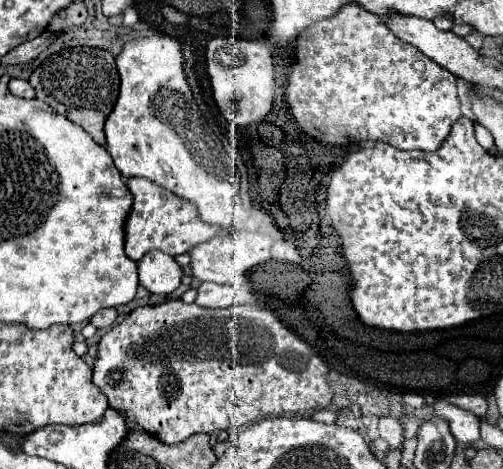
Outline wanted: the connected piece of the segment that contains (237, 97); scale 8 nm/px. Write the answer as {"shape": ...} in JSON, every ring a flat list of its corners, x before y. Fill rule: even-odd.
{"shape":[[213,38,207,44,207,74,213,86,213,98,221,114,237,126,249,126,265,120,273,104,273,58,263,40]]}

